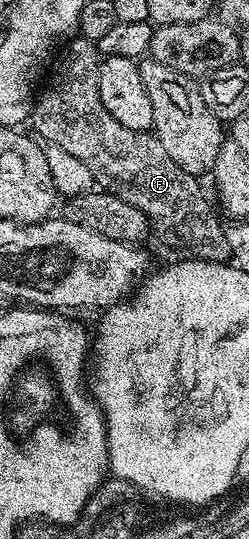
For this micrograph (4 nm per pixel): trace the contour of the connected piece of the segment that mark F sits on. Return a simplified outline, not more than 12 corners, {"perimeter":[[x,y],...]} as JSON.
{"perimeter":[[76,36],[31,129],[203,262],[232,253],[201,179],[122,128]]}

